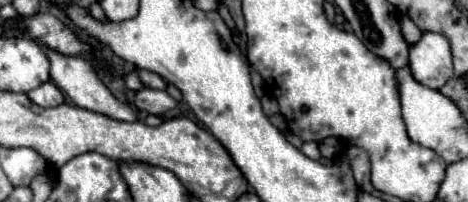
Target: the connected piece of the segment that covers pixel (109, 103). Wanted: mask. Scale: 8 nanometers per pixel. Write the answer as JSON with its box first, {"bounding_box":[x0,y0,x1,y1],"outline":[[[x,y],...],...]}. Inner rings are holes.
{"bounding_box":[43,47,135,121],"outline":[[[43,47],[43,53],[47,55],[47,59],[51,61],[51,81],[81,109],[87,109],[87,111],[95,111],[95,113],[101,113],[101,115],[107,115],[107,117],[113,117],[113,119],[119,119],[119,121],[135,121],[135,113],[119,103],[113,93],[103,85],[103,81],[95,75],[95,71],[91,69],[91,65],[83,59],[83,57],[71,57],[71,55],[63,55],[59,51],[53,51],[53,49],[47,49]]]}

